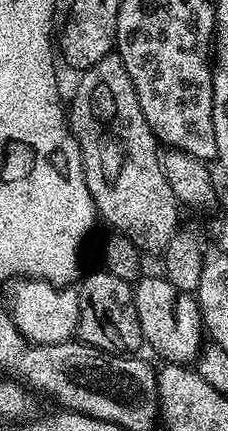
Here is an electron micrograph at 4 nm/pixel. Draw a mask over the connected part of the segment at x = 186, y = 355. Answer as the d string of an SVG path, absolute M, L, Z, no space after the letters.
M143 274L133 284L136 313L140 317L142 338L163 355L163 360L172 363L189 364L197 360L199 351L204 346L204 328L202 312L198 309L198 300L191 292L176 289L161 274Z

